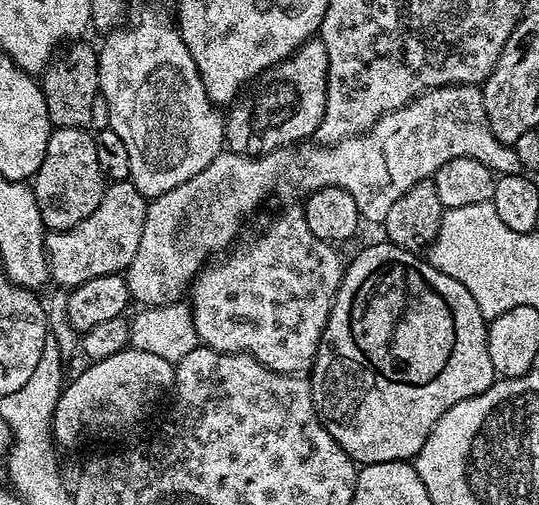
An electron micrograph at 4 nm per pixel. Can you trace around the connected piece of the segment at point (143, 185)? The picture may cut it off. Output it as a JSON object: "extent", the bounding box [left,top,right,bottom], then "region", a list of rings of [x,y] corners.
{"extent":[98,19,223,197],"region":[[[146,19],[143,23],[138,23],[135,27],[130,27],[127,31],[119,30],[117,33],[110,33],[105,36],[106,44],[100,47],[98,51],[98,90],[100,92],[101,102],[106,103],[106,111],[110,114],[108,125],[116,133],[120,133],[120,141],[124,141],[125,147],[128,148],[128,165],[130,166],[129,182],[134,184],[134,188],[141,195],[147,197],[157,197],[176,189],[184,181],[196,177],[200,169],[204,169],[217,157],[218,152],[223,150],[222,143],[222,119],[218,116],[219,108],[211,103],[208,93],[202,84],[200,73],[196,69],[196,61],[192,61],[192,53],[184,45],[182,36],[175,24],[165,23],[162,19]]]}

